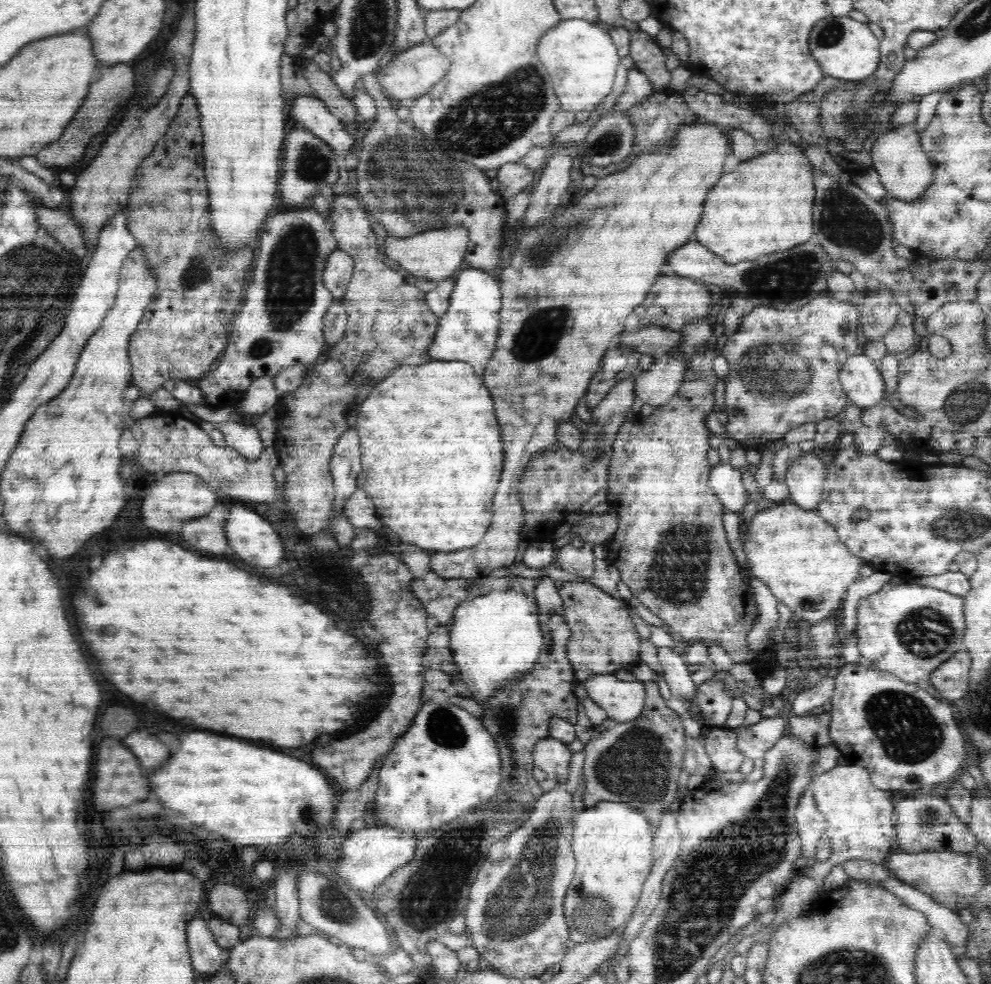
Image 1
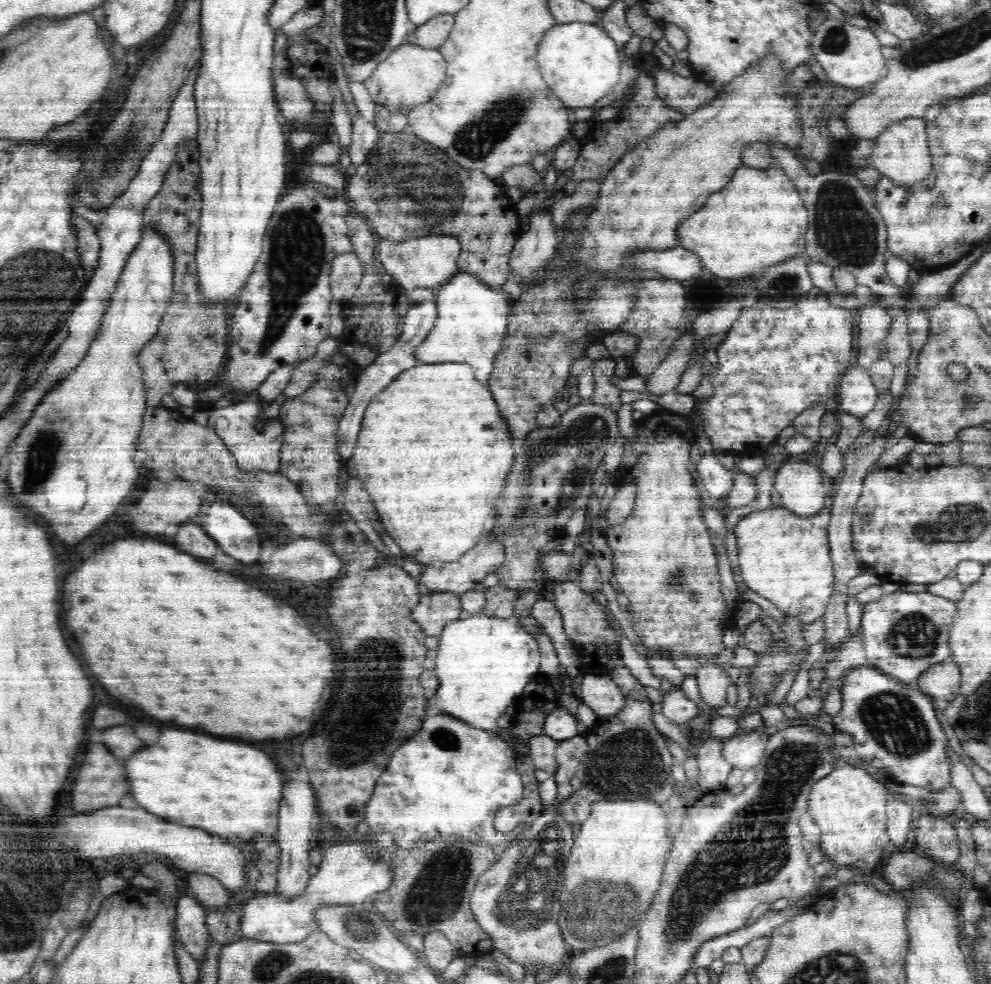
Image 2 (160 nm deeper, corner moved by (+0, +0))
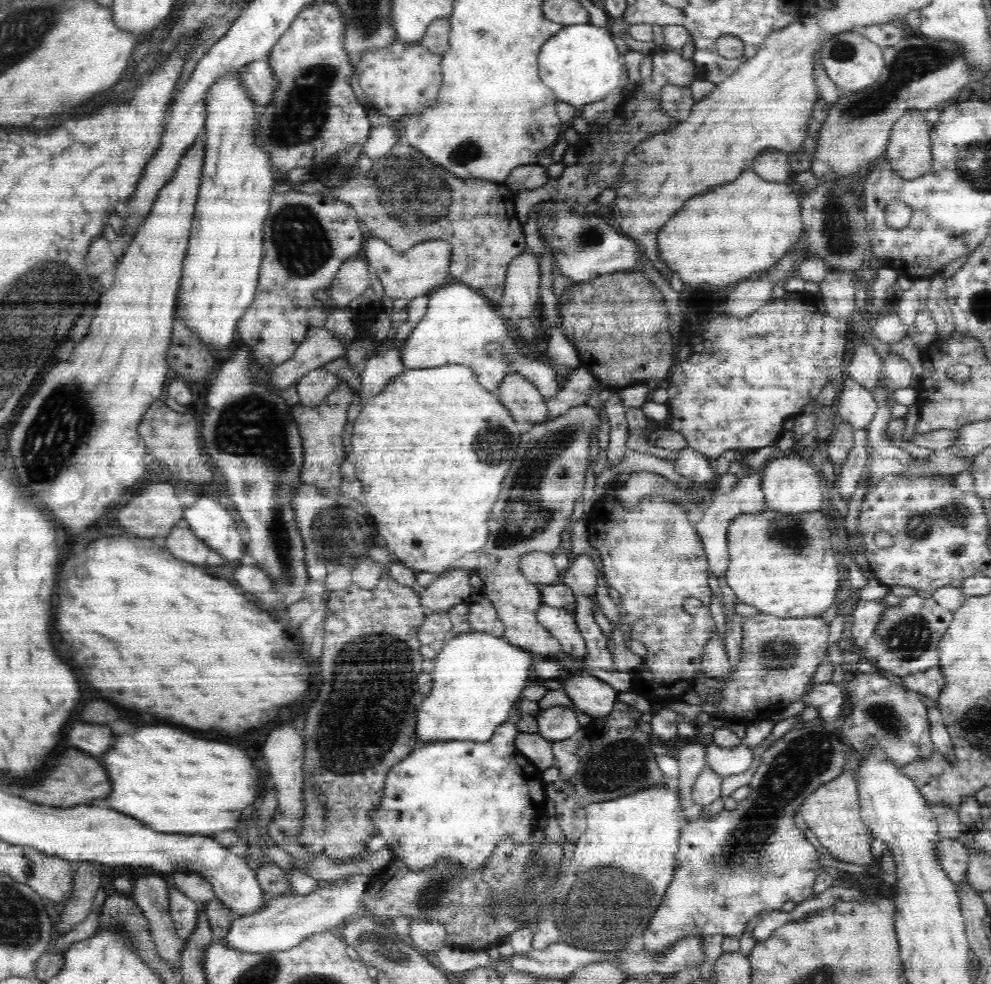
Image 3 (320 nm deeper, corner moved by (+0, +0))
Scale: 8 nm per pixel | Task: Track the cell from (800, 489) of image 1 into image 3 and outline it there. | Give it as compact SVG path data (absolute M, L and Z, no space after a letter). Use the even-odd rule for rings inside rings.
M800 457L774 459L764 465L761 475L762 492L768 509L789 515L821 510L822 500L826 496L822 494L822 487L820 487L821 478L810 462L801 460Z

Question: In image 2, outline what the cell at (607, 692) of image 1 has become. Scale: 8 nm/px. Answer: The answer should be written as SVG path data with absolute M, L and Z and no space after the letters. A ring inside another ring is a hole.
M610 674L582 675L581 696L578 698L600 717L618 714L624 708L625 698Z

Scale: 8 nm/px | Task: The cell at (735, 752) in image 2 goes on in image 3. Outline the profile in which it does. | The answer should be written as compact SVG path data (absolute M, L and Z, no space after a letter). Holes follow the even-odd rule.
M712 743L706 748L706 754L707 767L722 778L745 772L753 761L752 750L742 743L734 749L722 748Z

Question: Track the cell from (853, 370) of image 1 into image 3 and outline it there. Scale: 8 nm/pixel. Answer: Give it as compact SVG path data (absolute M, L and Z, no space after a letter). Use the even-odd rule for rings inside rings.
M850 378L839 387L837 401L835 409L840 418L851 424L855 430L868 428L878 408L874 394Z

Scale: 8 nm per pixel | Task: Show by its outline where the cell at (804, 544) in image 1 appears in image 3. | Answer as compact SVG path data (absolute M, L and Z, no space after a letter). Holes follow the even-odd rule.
M768 509L739 514L729 524L727 543L730 561L725 572L725 581L739 602L754 606L762 614L778 618L822 614L836 603L836 592L842 579L842 564L838 560L835 533L829 526L824 511L789 515Z

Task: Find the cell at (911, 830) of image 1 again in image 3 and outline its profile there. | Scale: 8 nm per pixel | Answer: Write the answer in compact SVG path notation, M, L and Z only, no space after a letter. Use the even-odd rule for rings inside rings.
M944 838L938 840L937 857L940 867L953 880L960 883L967 877L970 850L962 841Z

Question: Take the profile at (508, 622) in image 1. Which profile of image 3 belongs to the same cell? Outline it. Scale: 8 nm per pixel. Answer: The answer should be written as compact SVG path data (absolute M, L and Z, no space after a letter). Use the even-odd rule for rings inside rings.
M487 632L451 635L437 646L437 650L432 672L432 690L425 696L417 712L415 737L418 743L448 740L486 742L496 728L511 715L514 706L519 704L520 693L533 678L533 652L512 646L505 636L492 636Z

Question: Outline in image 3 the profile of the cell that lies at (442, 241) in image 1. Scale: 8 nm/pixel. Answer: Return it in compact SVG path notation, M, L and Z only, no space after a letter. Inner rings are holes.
M367 233L363 247L364 257L368 258L372 272L382 282L386 298L412 301L417 296L428 295L451 280L451 246L443 239L420 241L406 251L395 251L387 242Z

